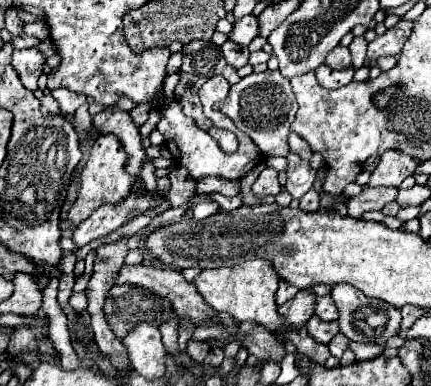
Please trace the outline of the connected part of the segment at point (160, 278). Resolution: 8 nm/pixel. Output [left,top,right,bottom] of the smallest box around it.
[116,266,212,324]

